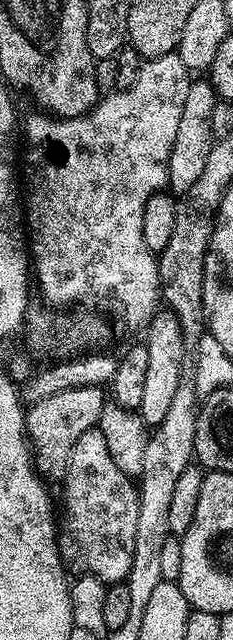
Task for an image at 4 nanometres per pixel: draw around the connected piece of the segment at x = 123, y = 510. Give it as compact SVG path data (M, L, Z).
M98 429L82 433L78 441L74 441L74 449L70 449L68 472L63 477L64 516L58 519L58 542L60 544L60 560L65 568L76 570L76 573L98 577L106 585L127 580L130 565L134 561L134 536L138 530L138 501L140 492L137 484L122 469L118 469L114 457L110 457L110 449L106 449L106 437Z

